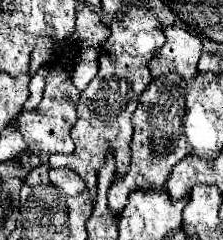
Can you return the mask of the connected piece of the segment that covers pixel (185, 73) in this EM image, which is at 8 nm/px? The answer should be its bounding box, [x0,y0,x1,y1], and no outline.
[149,26,201,80]

